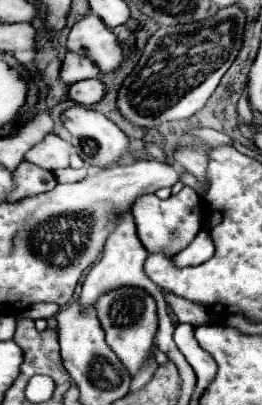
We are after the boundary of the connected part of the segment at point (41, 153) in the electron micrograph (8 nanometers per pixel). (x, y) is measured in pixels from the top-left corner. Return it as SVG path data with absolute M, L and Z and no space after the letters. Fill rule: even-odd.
M49 132L39 144L35 144L25 160L31 164L39 164L45 170L59 170L59 168L67 168L69 166L69 154L71 154L71 144L67 140L63 140L61 136Z

